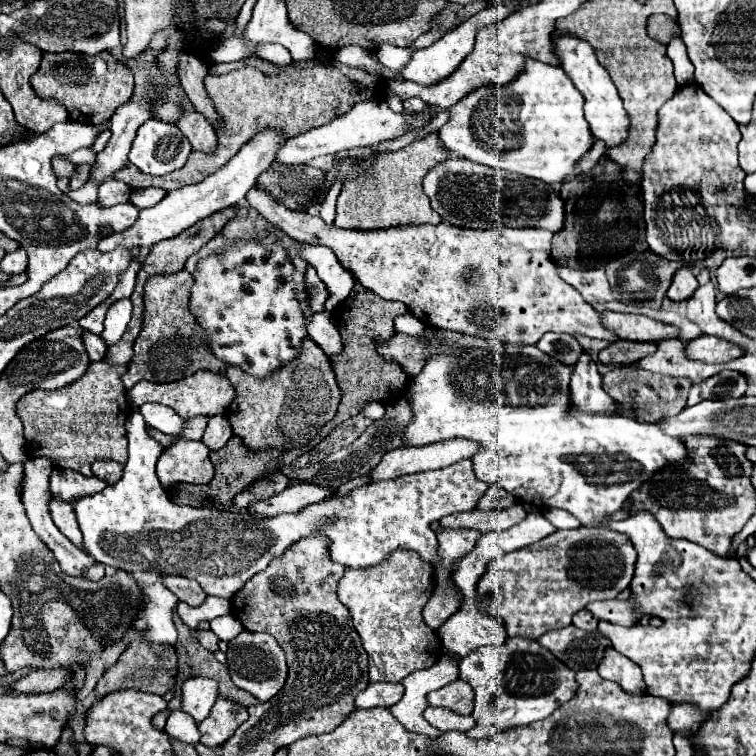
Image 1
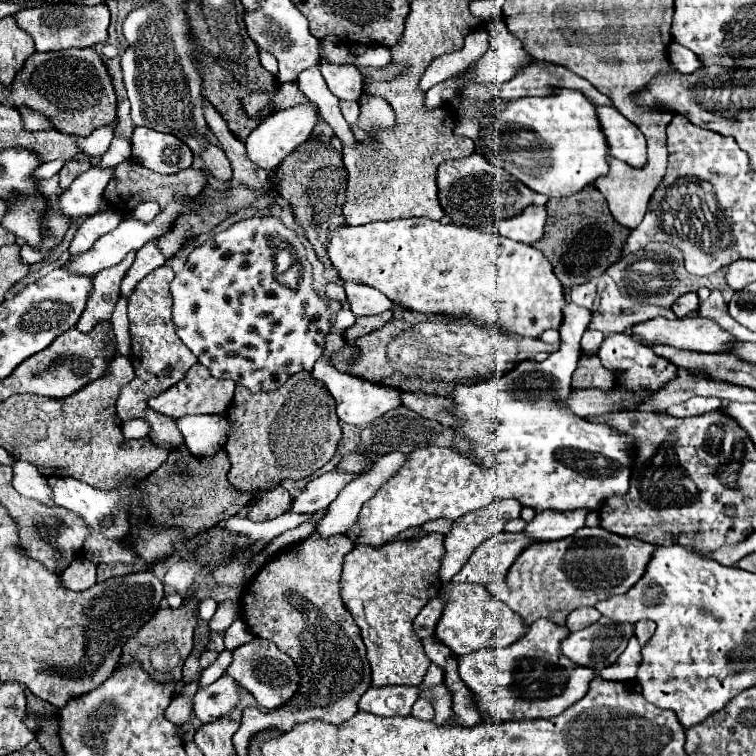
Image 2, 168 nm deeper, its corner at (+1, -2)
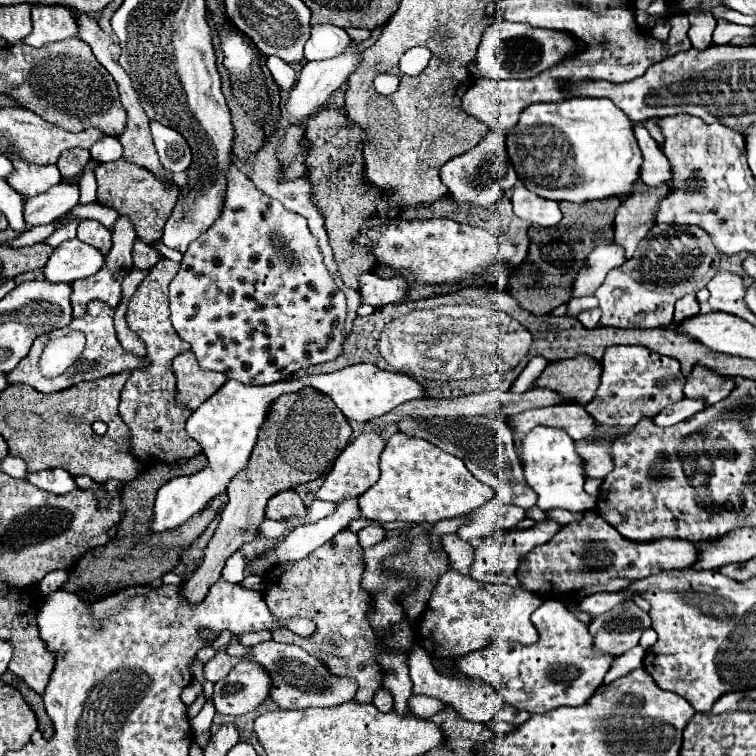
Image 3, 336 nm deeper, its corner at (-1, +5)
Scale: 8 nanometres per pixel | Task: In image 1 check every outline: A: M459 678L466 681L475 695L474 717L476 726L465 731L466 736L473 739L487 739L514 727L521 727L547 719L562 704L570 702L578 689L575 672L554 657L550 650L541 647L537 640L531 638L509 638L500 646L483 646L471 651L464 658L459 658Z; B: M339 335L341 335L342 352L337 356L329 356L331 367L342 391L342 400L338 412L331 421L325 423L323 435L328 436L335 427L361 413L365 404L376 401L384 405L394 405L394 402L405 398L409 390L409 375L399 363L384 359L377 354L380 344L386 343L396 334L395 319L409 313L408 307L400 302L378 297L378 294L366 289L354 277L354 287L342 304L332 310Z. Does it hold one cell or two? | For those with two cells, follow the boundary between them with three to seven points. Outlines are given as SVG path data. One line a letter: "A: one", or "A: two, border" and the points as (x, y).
A: one
B: one

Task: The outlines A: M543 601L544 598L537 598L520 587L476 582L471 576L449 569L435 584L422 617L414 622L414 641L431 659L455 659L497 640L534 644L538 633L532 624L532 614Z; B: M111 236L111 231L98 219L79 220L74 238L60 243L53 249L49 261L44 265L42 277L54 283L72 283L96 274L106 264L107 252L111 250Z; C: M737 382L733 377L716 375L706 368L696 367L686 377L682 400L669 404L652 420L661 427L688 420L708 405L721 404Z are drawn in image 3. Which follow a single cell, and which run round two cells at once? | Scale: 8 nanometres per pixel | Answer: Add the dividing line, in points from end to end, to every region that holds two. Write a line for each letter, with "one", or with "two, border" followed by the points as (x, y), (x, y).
A: one
B: two, border (75, 236), (91, 244), (106, 252)
C: two, border (684, 397), (702, 397), (707, 405)

